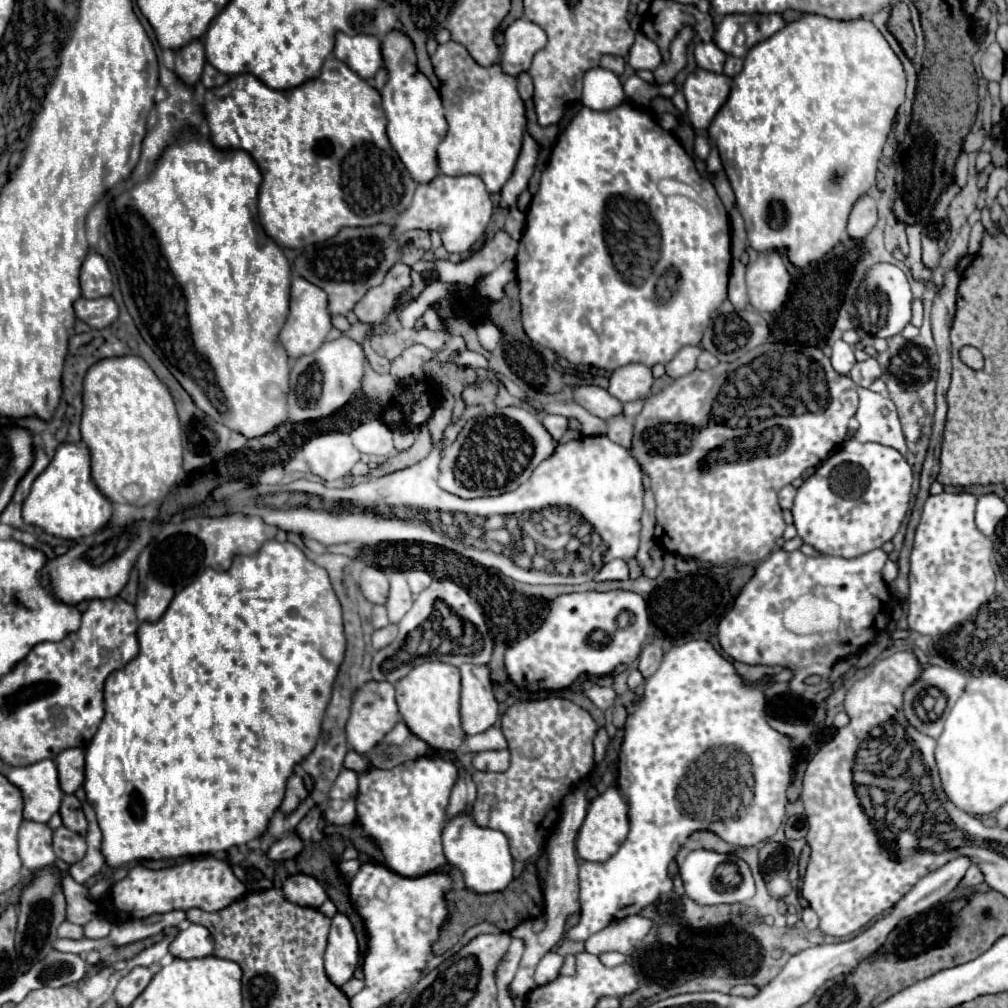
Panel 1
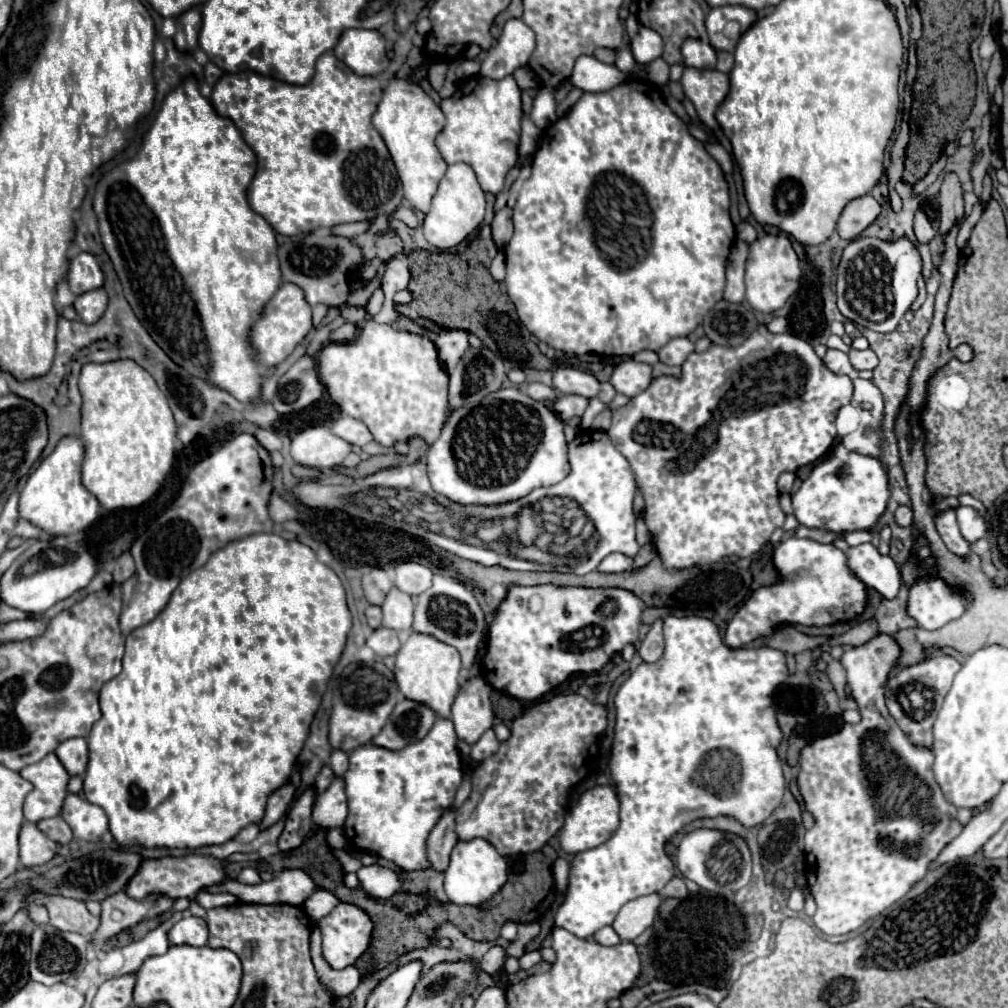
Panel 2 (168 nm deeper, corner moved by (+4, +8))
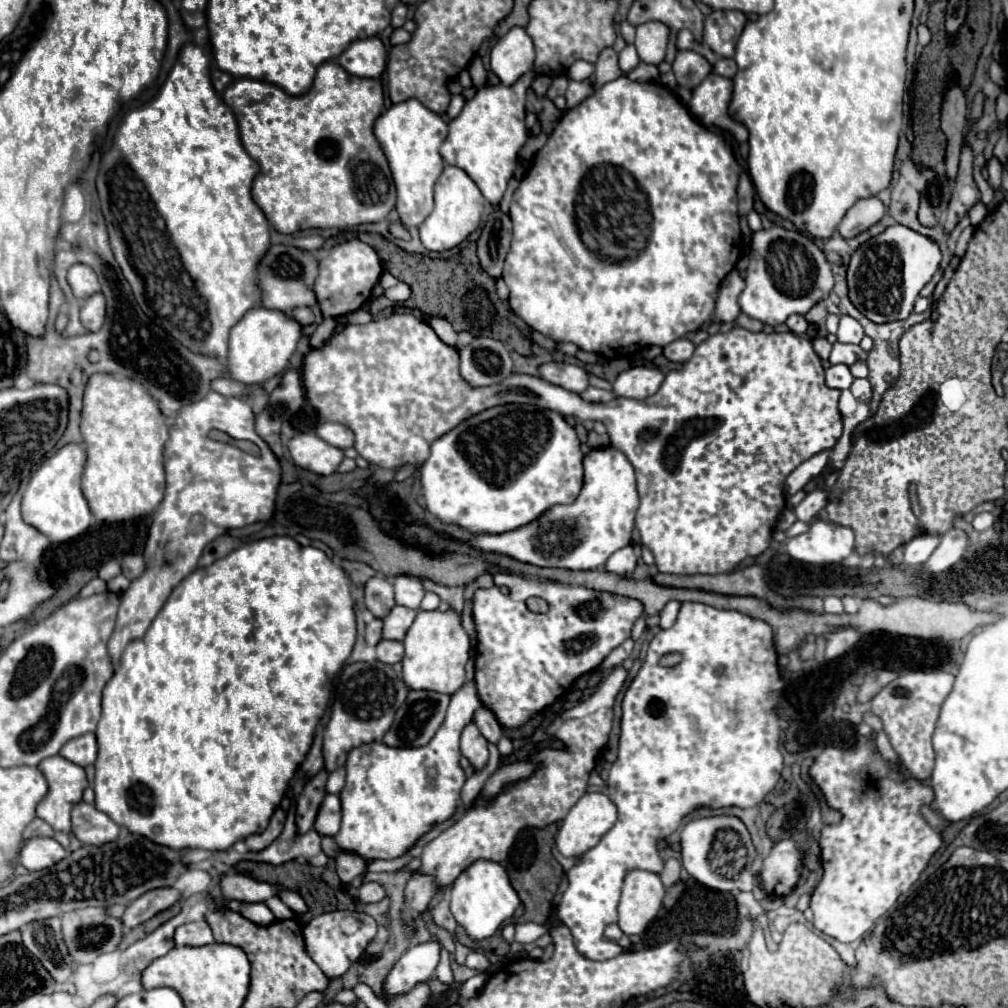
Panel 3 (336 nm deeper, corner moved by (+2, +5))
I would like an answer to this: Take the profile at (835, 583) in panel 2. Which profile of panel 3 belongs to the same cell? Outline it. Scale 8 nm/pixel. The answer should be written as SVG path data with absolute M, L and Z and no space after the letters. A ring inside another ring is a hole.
M812 521L810 531L786 541L788 555L810 565L832 565L854 551L854 533L848 527Z

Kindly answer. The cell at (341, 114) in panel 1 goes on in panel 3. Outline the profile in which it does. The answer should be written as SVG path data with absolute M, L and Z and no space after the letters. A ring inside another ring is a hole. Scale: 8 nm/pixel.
M326 61L318 67L314 85L304 95L292 97L280 87L258 79L236 79L226 87L224 101L236 113L244 149L260 165L260 173L252 185L252 195L276 231L290 235L298 229L348 229L384 221L394 209L394 179L386 155L372 133L376 117L384 109L384 89L378 79L354 77L336 61ZM240 97L250 99L250 105L236 107L234 101Z

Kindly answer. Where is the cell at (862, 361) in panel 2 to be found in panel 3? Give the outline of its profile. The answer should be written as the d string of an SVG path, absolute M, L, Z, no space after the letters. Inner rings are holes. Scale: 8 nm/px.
M834 343L830 353L830 363L844 363L854 365L856 361L868 361L868 353L860 345L848 345L848 343Z

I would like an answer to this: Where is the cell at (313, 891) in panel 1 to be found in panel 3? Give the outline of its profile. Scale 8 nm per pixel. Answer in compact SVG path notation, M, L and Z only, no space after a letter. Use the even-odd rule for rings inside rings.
M166 887L166 889L152 889L150 893L144 893L142 897L138 897L138 901L132 901L124 915L122 915L122 923L126 929L138 927L140 923L148 921L150 917L154 917L156 913L172 907L178 899L184 899L184 893L174 889L174 887Z

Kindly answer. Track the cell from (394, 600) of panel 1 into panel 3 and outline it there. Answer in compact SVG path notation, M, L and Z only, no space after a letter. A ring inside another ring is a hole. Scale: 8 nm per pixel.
M394 605L392 611L384 617L384 629L382 629L382 637L384 639L394 639L394 641L402 641L406 631L410 629L414 617L416 617L416 609L408 609L402 605Z

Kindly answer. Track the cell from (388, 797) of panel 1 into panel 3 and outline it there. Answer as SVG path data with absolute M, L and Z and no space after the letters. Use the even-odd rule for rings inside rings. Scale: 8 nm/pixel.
M466 681L450 699L448 713L432 741L424 747L388 747L384 743L368 743L350 751L346 759L346 785L342 799L342 827L334 837L340 849L360 855L362 859L396 859L404 855L426 831L446 821L460 801L460 789L466 781L460 767L460 733L472 721L474 711L482 707L474 681Z

